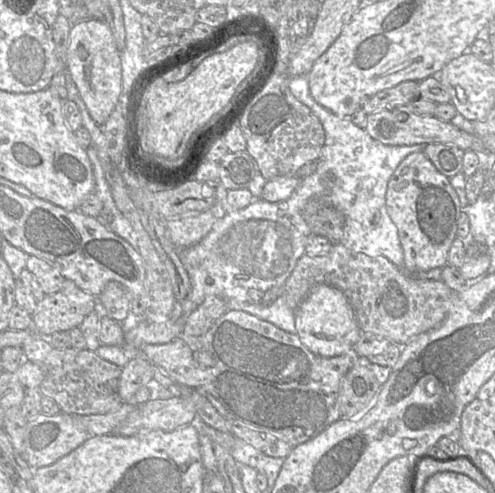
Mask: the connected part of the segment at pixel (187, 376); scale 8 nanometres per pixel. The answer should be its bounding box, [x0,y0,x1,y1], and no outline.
[142,310,360,447]

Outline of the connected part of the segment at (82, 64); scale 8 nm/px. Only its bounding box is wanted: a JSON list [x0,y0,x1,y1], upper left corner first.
[67,18,122,126]

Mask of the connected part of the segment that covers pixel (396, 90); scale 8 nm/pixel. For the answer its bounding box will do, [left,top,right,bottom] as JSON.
[361,80,419,114]

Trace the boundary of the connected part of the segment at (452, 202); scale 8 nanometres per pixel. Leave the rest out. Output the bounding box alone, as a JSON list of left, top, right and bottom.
[386,152,462,274]

